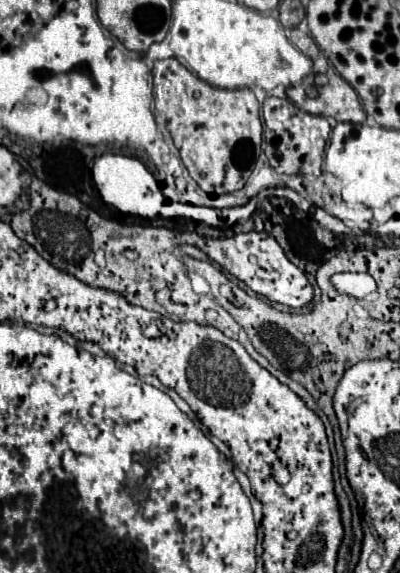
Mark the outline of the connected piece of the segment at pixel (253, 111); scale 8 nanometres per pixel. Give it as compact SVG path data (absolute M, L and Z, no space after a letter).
M175 57L155 61L153 67L153 89L157 111L165 117L165 125L173 137L175 147L181 153L181 159L189 171L189 175L197 181L197 185L205 193L233 193L245 187L255 161L261 153L261 119L259 119L259 103L251 89L217 89L195 77L189 69L185 69Z

